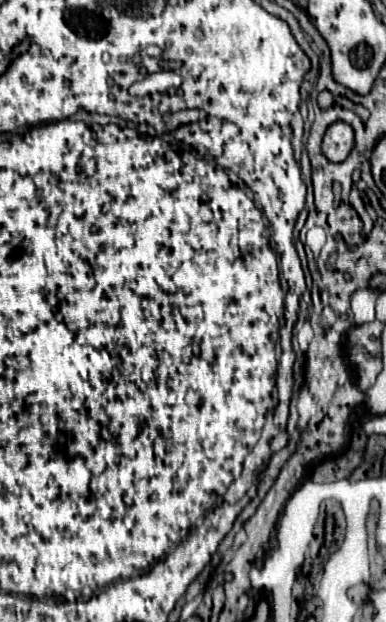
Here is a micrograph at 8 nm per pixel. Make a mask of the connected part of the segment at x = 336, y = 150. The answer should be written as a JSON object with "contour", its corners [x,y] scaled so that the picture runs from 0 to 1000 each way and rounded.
{"contour":[[[865,196],[845,206],[834,244],[855,260],[891,260],[917,235],[917,209],[896,196]]]}

